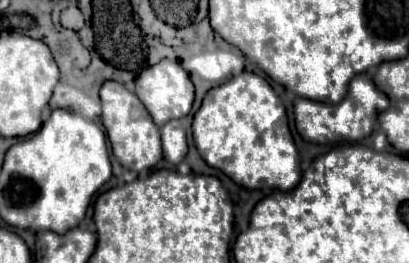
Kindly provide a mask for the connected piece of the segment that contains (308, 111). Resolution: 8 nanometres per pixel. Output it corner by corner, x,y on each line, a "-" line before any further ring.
357,74
353,82
349,82
349,92
345,100
339,104
321,104
307,98
295,100
295,128
305,140
313,140
319,144
357,142
373,132
377,114
387,106
389,106
387,96
377,90
373,80
367,74

